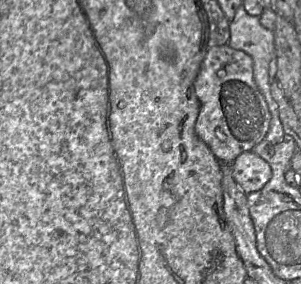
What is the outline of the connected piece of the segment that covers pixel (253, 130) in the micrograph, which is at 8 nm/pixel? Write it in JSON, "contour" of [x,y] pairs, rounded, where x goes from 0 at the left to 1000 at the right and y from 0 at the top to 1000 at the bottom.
{"contour":[[[757,155],[694,169],[648,278],[645,313],[664,363],[648,468],[688,507],[734,577],[771,577],[794,542],[834,532],[877,489],[900,408],[844,282],[841,211],[817,183],[774,173]]]}

